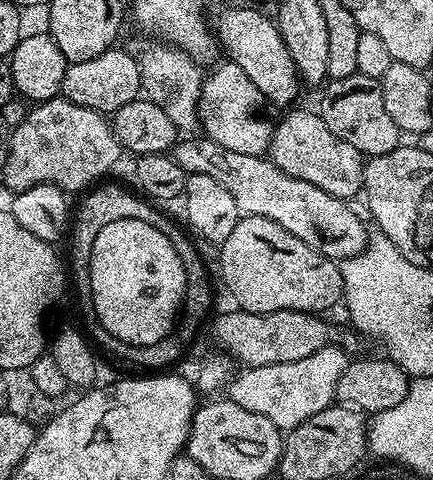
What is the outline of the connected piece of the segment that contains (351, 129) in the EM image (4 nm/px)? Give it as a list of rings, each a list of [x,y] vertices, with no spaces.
[[[356,73],[330,80],[323,89],[323,100],[317,106],[317,114],[323,118],[325,125],[329,125],[329,129],[333,129],[333,133],[337,133],[337,137],[341,137],[341,141],[349,141],[349,145],[353,145],[353,149],[360,156],[389,153],[401,145],[399,127],[385,110],[385,97],[380,80]]]

